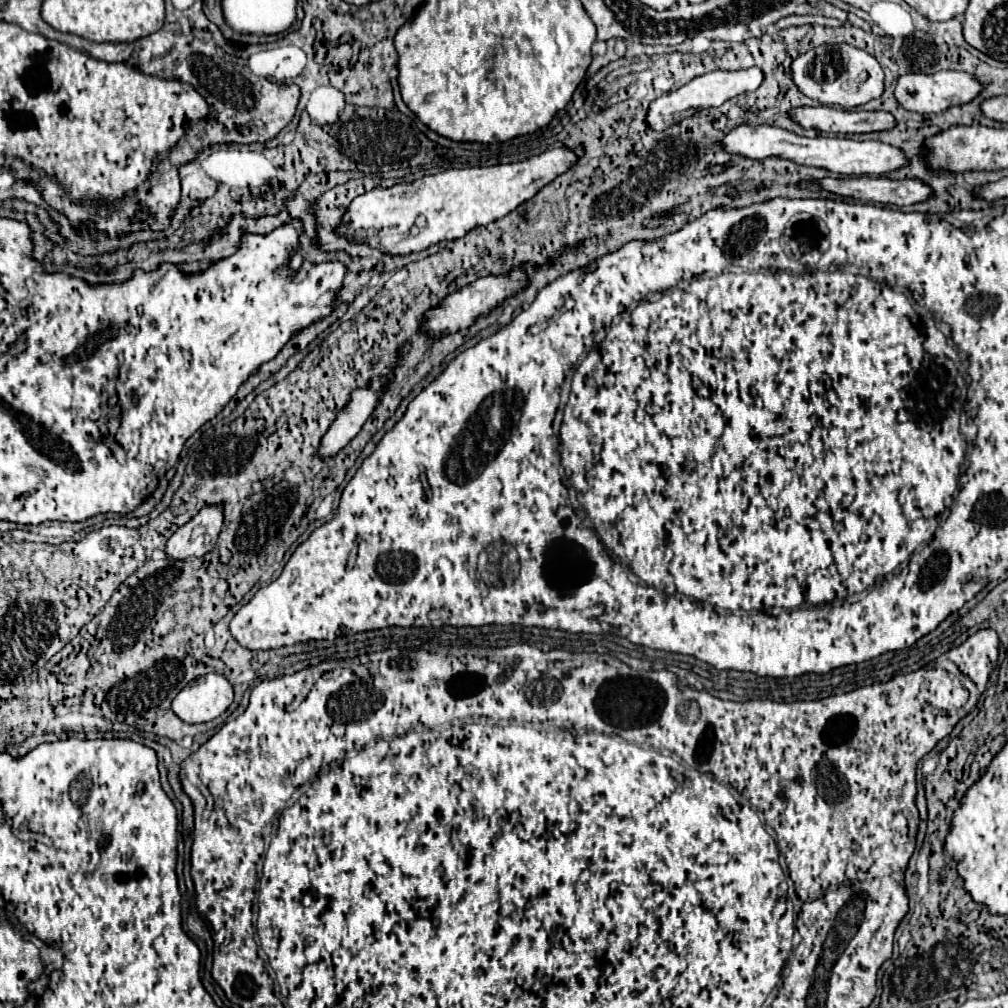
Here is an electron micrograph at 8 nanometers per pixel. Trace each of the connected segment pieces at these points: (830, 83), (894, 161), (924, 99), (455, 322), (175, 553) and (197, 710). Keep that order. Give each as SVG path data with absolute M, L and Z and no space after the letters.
M820 45L800 55L792 63L792 79L796 87L826 105L840 105L844 109L860 107L884 93L884 71L882 65L866 51L852 45Z
M740 125L724 137L724 147L730 153L738 153L738 155L752 157L752 159L764 159L764 157L774 155L774 157L784 157L806 167L822 167L840 175L886 175L908 165L906 155L902 155L898 147L890 147L888 143L852 141L852 139L840 139L840 137L808 139L792 131L770 127L770 125L756 125L756 127Z
M940 71L940 73L934 73L934 75L908 73L908 75L902 75L896 81L894 95L896 95L898 103L904 109L908 109L908 111L916 111L916 113L942 113L948 107L970 103L974 97L978 97L982 93L982 89L984 89L984 85L974 75L970 75L966 71Z
M512 271L510 275L506 277L482 277L482 279L476 279L472 285L448 295L444 299L444 303L440 307L434 307L426 313L426 321L424 321L424 327L426 327L426 333L430 335L442 335L442 333L456 333L460 329L466 329L470 327L480 315L488 313L490 309L494 309L500 301L504 301L506 297L514 295L518 289L522 289L526 285L526 273L524 271Z
M204 507L168 539L166 557L170 561L186 561L208 553L218 539L222 519L222 507Z
M208 673L186 685L172 701L172 711L184 723L206 723L232 705L232 685L224 675Z

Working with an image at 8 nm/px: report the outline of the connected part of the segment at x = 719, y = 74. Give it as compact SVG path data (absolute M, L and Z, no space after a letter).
M750 67L750 69L740 69L740 71L712 71L712 73L706 73L706 75L700 75L696 79L692 79L690 83L682 85L680 89L676 91L670 91L662 97L658 97L652 105L650 105L650 111L648 111L648 125L654 129L654 131L664 131L666 127L702 111L702 109L708 109L708 107L720 107L722 103L726 103L728 99L744 93L744 91L754 91L760 87L760 83L764 81L764 75L762 75L762 69L758 67Z

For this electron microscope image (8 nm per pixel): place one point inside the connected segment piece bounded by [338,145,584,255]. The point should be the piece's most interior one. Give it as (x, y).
(457, 200)

